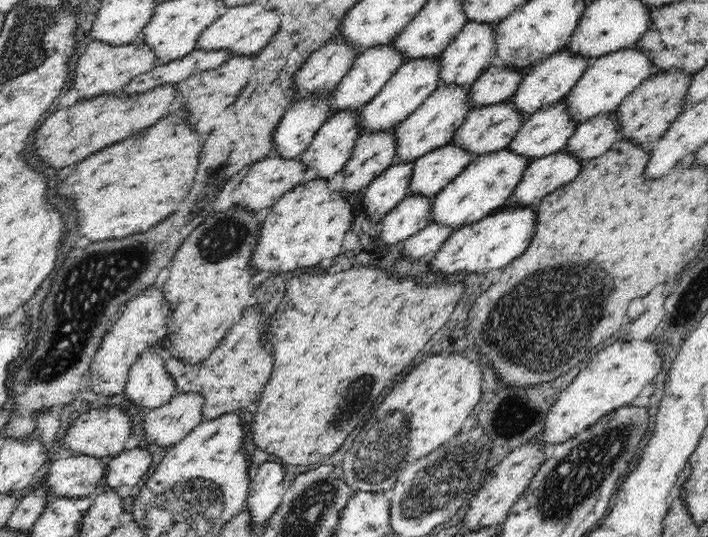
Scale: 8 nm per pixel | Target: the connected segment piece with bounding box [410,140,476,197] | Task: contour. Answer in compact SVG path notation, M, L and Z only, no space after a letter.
M451 140L448 144L431 150L416 159L410 182L411 194L434 197L476 157L476 154Z

